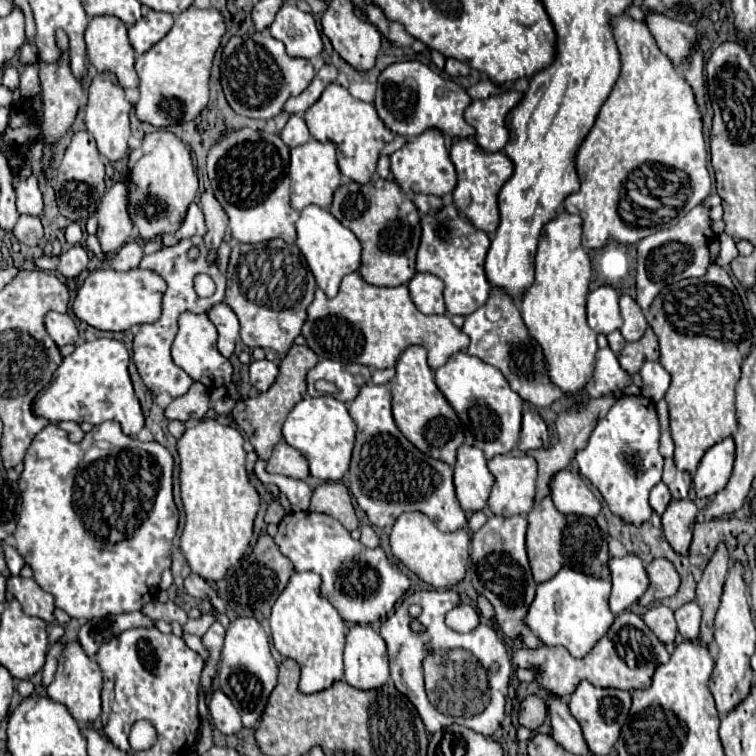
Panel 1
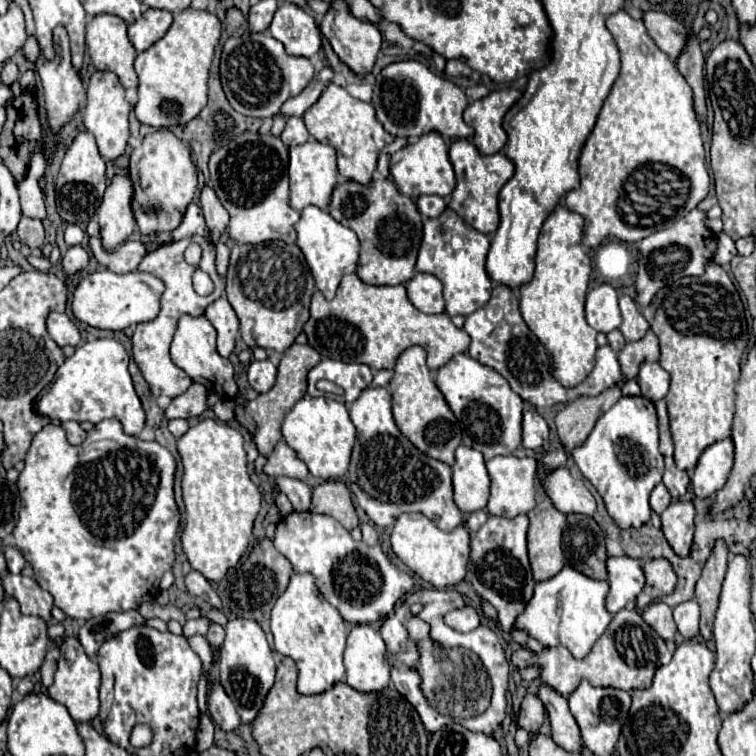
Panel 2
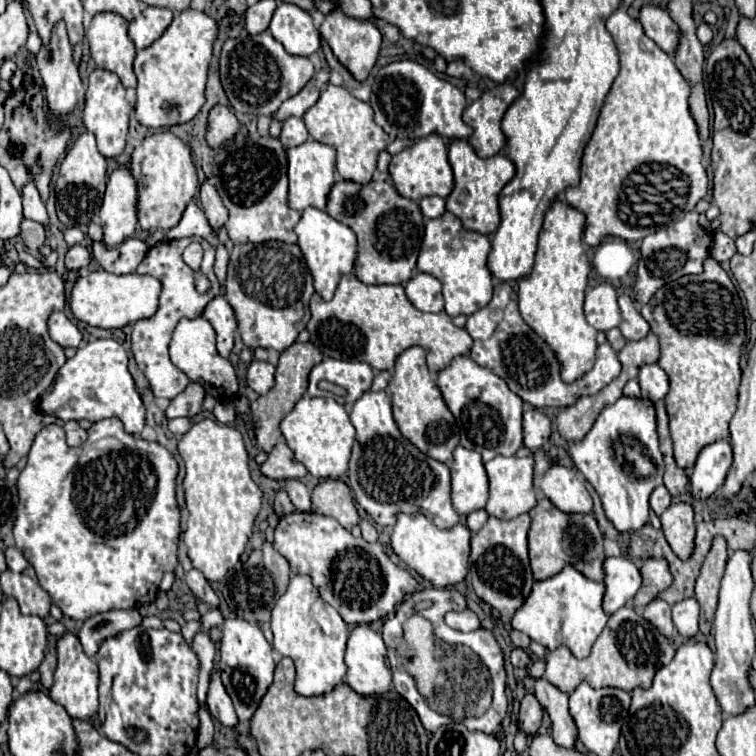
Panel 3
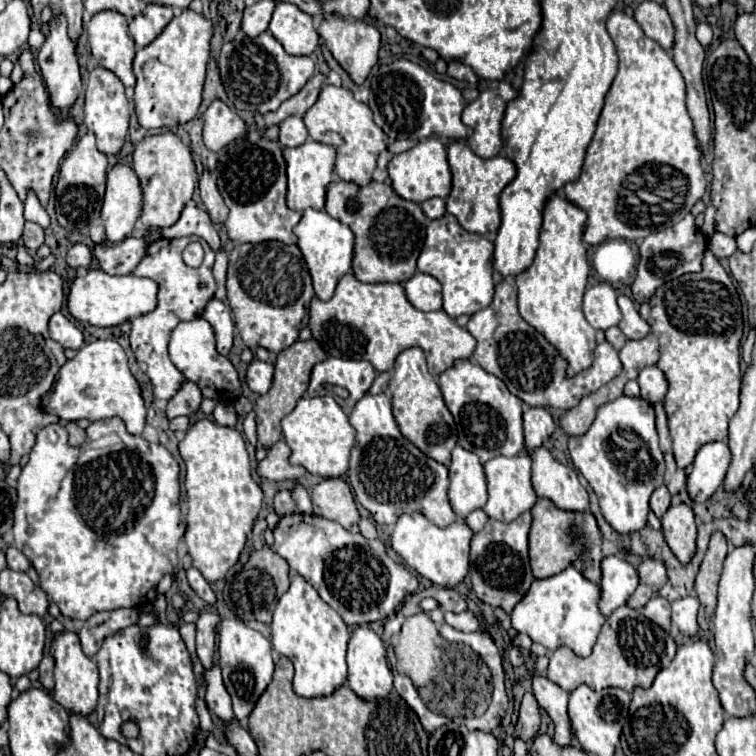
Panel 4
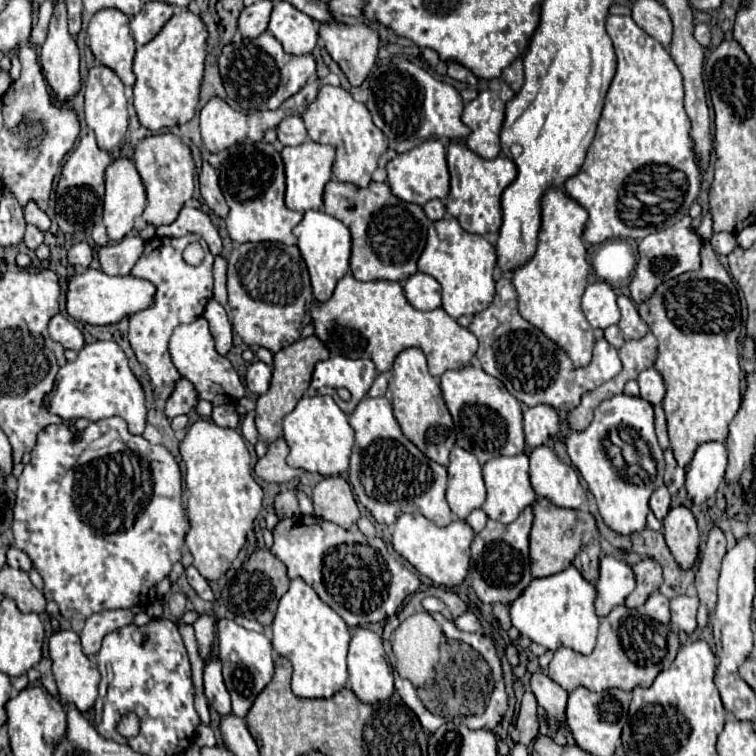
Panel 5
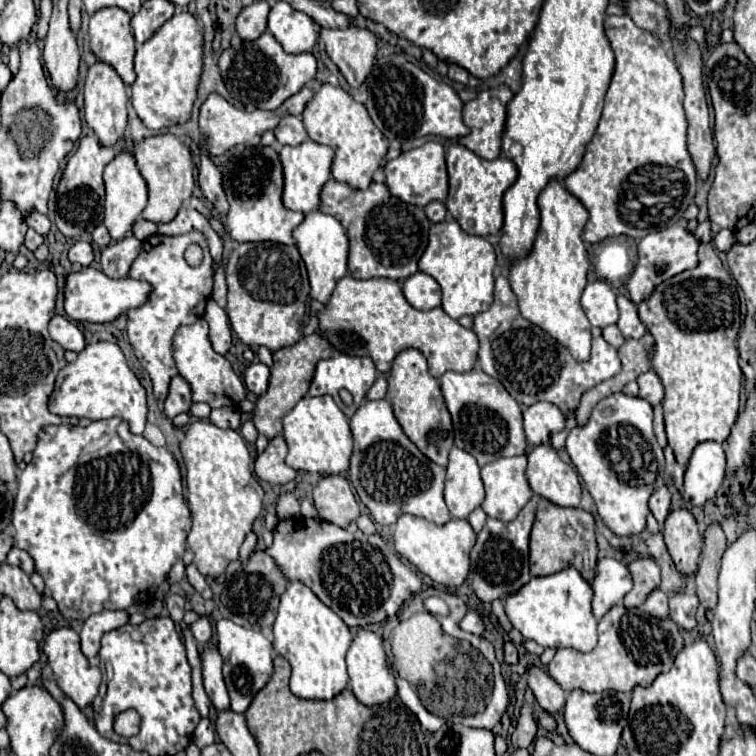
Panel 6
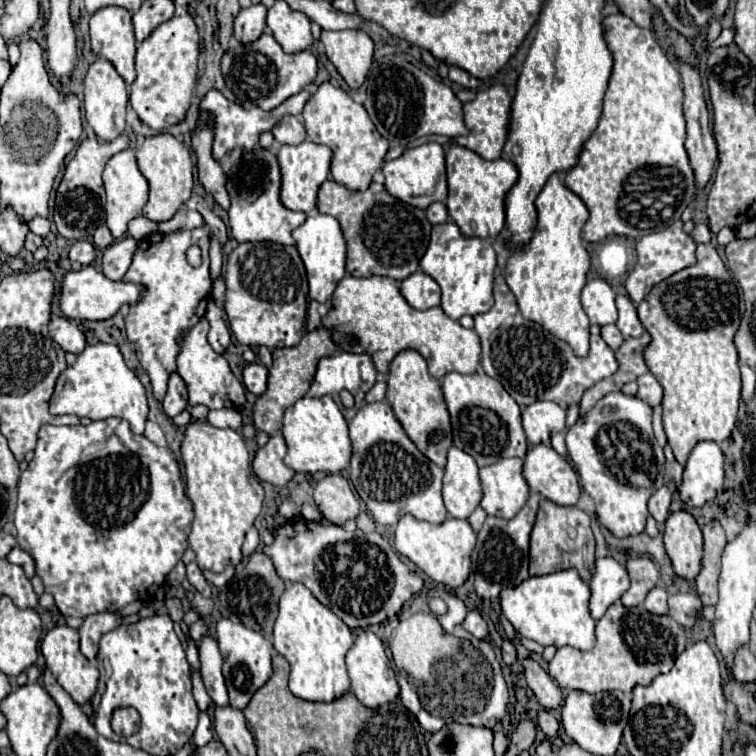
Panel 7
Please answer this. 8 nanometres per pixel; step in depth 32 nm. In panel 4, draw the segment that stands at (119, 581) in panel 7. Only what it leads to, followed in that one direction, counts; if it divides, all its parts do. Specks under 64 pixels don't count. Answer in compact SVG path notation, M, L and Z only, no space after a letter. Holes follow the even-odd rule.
M120 418L92 422L86 430L88 440L96 442L108 434L118 434L122 450L106 452L106 456L78 464L84 446L68 446L68 432L62 424L50 424L36 436L28 464L18 478L18 504L14 508L14 540L16 548L32 562L40 576L40 588L58 604L62 616L72 620L88 620L96 612L116 608L136 608L156 598L156 584L178 564L178 542L184 534L180 520L180 484L178 462L162 446L146 442L142 436L126 432Z

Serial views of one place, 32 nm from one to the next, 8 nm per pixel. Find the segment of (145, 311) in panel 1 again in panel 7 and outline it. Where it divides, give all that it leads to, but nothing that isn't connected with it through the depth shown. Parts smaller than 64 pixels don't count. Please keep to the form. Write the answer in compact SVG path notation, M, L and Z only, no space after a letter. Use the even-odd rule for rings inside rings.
M86 266L78 272L68 272L64 274L62 280L62 312L72 318L72 320L108 320L112 318L122 306L136 304L142 298L146 286L136 284L136 282L126 282L126 280L110 280L102 272L98 272L94 266Z

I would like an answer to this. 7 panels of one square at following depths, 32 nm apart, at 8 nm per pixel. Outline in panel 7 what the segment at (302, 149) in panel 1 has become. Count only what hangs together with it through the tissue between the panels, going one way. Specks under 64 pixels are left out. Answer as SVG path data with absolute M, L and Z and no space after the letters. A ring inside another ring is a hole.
M304 140L298 146L282 146L278 152L278 162L282 170L282 204L290 210L310 212L316 208L316 194L322 182L330 176L330 162L332 162L332 150L328 146L316 144L312 140Z

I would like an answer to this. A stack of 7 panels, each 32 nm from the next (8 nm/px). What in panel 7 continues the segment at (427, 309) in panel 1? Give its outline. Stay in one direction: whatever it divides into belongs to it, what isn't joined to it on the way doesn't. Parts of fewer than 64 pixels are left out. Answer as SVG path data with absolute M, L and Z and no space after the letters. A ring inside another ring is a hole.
M414 272L400 284L402 296L416 310L428 310L440 306L440 286L434 278L424 272Z

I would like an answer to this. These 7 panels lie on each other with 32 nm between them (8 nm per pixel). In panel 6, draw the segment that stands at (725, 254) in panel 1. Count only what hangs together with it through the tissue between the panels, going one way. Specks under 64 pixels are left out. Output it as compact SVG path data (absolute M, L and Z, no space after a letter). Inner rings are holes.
M724 230L724 232L718 232L718 234L714 236L714 246L716 246L716 250L720 250L720 252L728 252L734 244L736 244L734 232Z

